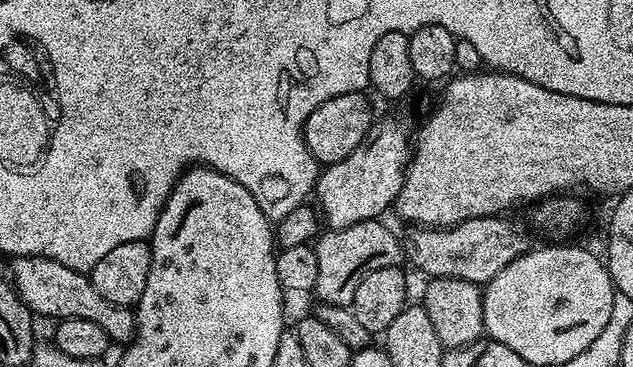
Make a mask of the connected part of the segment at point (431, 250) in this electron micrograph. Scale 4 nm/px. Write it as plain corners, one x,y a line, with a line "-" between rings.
487,215
481,219
467,219
453,227
413,226
409,230
412,232
402,239
404,259
413,268
424,270
437,279
454,277
485,285
512,261
530,250
527,229
508,218
512,217

